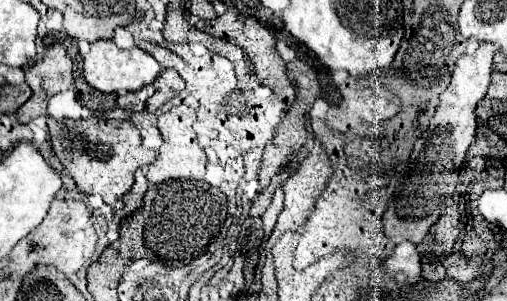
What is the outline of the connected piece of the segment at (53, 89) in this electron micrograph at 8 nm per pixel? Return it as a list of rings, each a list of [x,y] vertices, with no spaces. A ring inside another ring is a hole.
[[[52,44],[44,58],[26,70],[26,84],[32,88],[32,96],[16,112],[16,118],[22,124],[28,124],[36,116],[46,116],[48,100],[54,94],[70,88],[72,60],[62,44]]]

